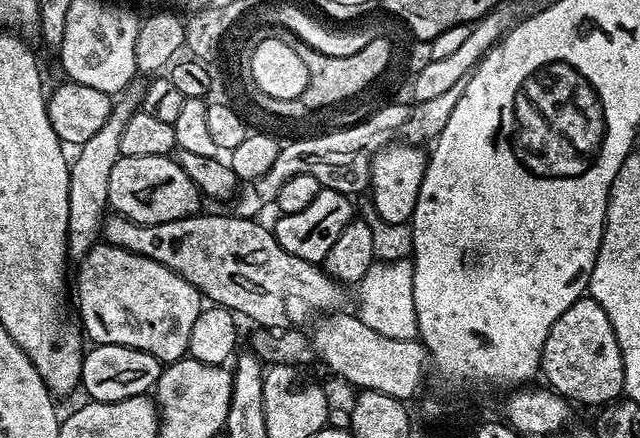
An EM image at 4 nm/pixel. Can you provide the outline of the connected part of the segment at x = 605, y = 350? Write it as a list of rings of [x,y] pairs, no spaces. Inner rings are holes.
[[[585,296],[570,304],[570,308],[554,320],[542,348],[540,370],[543,381],[572,404],[581,402],[584,406],[600,408],[624,394],[622,352],[610,316],[602,312],[602,304]]]

